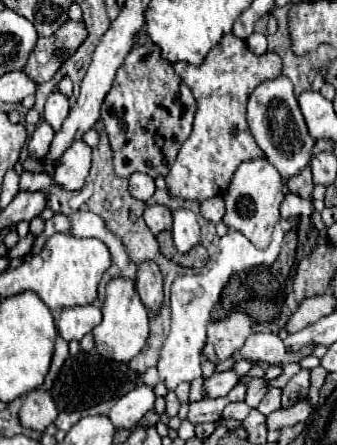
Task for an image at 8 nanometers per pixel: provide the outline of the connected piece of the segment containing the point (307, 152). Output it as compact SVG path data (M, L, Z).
M282 75L264 81L252 91L248 101L248 125L258 147L264 151L266 161L270 161L278 169L282 181L288 181L290 177L298 175L302 169L310 165L316 141L306 129L304 115L296 103L292 81L288 77Z

